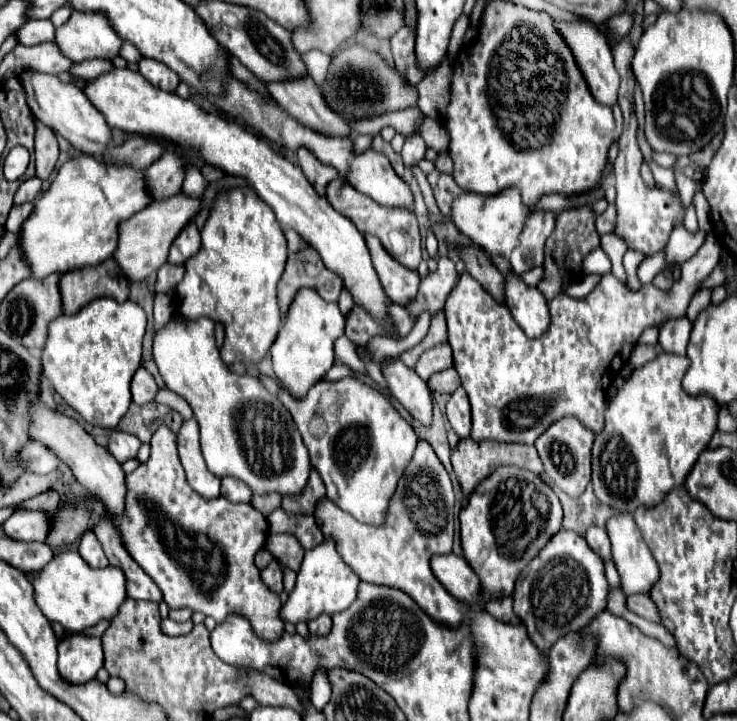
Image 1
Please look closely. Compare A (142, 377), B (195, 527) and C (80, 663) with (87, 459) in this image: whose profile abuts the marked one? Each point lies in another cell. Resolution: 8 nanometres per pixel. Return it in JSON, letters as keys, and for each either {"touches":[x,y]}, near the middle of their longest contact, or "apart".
{"A":"apart","B":{"touches":[125,497]},"C":"apart"}

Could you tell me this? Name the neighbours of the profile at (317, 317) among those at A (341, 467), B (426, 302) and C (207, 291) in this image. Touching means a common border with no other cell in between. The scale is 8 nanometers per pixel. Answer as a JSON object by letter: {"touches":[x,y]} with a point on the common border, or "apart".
{"A":{"touches":[306,393]},"B":"apart","C":{"touches":[276,336]}}

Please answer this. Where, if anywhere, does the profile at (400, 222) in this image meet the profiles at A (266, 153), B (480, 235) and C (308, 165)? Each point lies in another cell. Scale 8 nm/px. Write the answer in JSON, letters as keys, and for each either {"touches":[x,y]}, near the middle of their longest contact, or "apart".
{"A":{"touches":[344,215]},"B":"apart","C":{"touches":[328,183]}}

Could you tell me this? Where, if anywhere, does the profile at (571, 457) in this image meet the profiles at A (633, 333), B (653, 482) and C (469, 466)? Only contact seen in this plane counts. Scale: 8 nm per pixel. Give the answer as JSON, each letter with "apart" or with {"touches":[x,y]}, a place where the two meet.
{"A":{"touches":[562,418]},"B":{"touches":[591,451]},"C":{"touches":[540,458]}}

